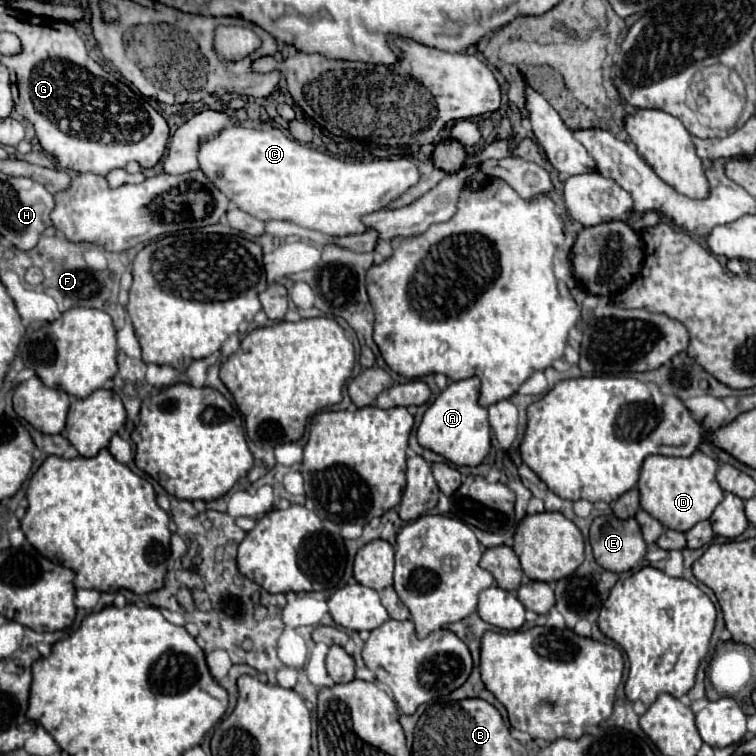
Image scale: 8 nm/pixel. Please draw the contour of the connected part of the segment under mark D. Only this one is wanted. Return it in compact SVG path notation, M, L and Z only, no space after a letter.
M695 451L689 457L665 457L665 455L649 455L643 461L639 475L639 493L641 507L651 513L665 527L675 531L689 531L699 521L711 517L713 509L723 501L725 493L719 487L715 473L719 465L713 457L703 451Z

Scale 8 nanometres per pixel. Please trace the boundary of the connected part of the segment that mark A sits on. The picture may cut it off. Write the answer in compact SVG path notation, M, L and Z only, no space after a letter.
M477 377L453 381L425 411L423 421L417 429L419 443L443 455L453 465L471 465L471 467L479 465L491 449L491 427L487 419L487 409L481 407L477 399L479 399Z

